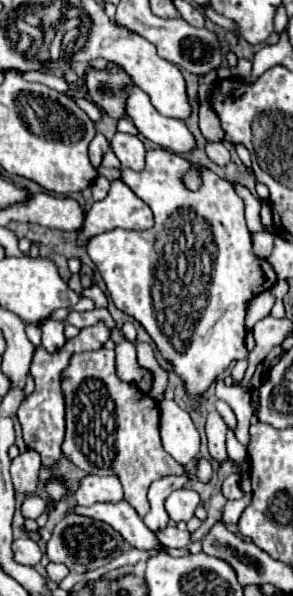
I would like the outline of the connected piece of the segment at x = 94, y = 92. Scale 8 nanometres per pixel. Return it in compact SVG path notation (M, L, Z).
M86 67L86 89L94 105L102 111L110 113L110 117L120 119L124 117L124 85L130 85L132 79L120 69L118 75L110 75L96 67Z

